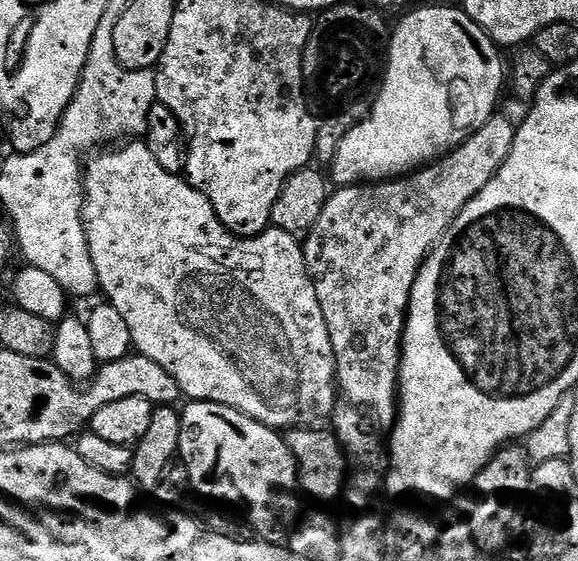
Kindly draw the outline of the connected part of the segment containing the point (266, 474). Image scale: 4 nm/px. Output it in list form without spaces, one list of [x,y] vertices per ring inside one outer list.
[[[210,401],[185,402],[180,411],[180,450],[179,462],[186,465],[188,482],[193,492],[205,495],[208,499],[217,499],[220,503],[229,503],[232,507],[241,507],[248,523],[257,531],[259,538],[265,543],[283,544],[298,522],[301,514],[301,492],[298,490],[296,474],[296,458],[290,453],[288,440],[277,428],[267,427],[242,413],[238,409],[230,409],[226,405],[218,405]]]

